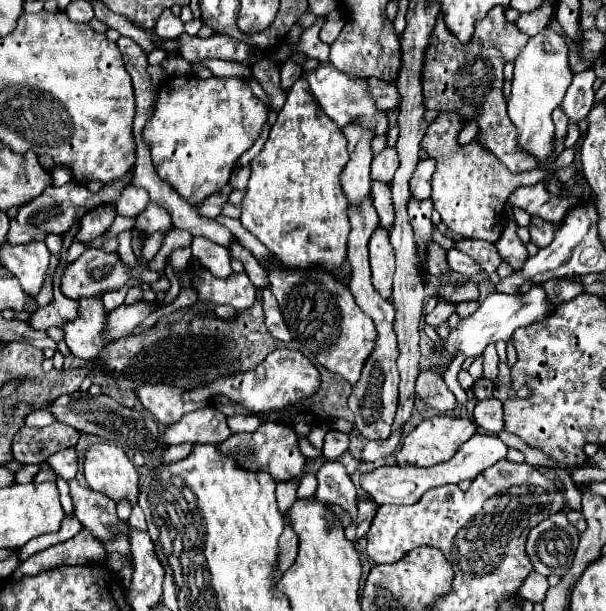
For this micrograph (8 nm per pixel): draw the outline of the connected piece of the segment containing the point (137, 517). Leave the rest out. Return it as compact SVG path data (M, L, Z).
M134 507L134 509L132 509L132 515L130 515L128 523L130 523L130 527L132 527L132 529L138 529L138 531L144 531L144 529L146 529L144 513L142 513L142 509L140 509L140 507Z

